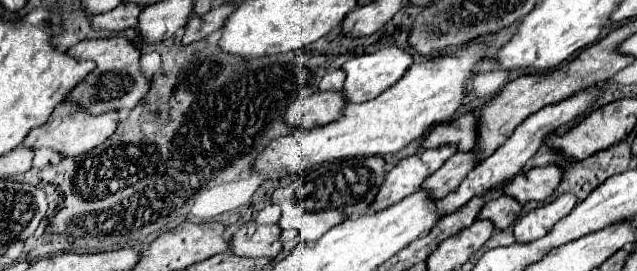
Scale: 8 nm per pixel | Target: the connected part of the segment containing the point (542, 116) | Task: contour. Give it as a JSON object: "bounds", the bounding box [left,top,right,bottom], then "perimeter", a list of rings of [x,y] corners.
{"bounds":[439,84,603,214],"perimeter":[[[603,84],[593,86],[593,88],[589,88],[589,90],[581,90],[581,92],[577,92],[575,96],[571,96],[571,98],[567,98],[567,100],[563,100],[563,102],[551,104],[551,106],[547,106],[547,108],[535,112],[533,116],[529,116],[523,124],[517,126],[517,130],[513,132],[513,136],[511,136],[503,146],[499,146],[499,150],[497,150],[493,156],[489,156],[487,160],[479,162],[479,164],[467,174],[467,178],[459,184],[457,190],[453,190],[451,194],[447,194],[445,198],[439,200],[439,208],[443,208],[443,212],[453,214],[453,212],[457,212],[459,208],[463,208],[471,198],[475,198],[475,196],[483,196],[485,192],[493,190],[495,186],[505,184],[505,182],[511,180],[515,174],[519,174],[519,172],[525,168],[525,162],[539,150],[539,146],[543,144],[545,136],[551,134],[557,126],[567,124],[569,120],[573,120],[577,114],[585,112],[585,110],[599,98],[599,94],[601,94],[601,86],[603,86]]]}

